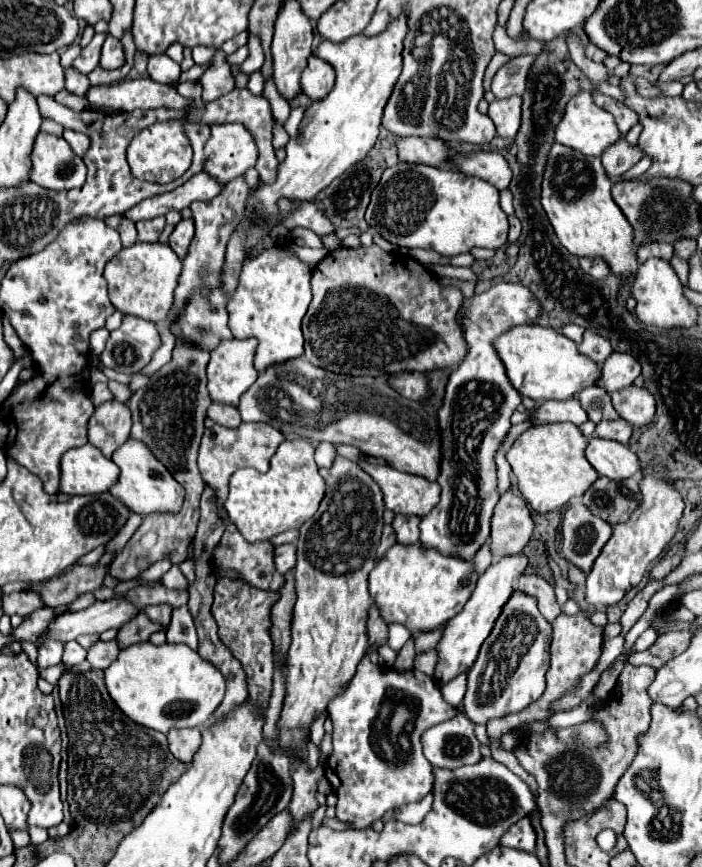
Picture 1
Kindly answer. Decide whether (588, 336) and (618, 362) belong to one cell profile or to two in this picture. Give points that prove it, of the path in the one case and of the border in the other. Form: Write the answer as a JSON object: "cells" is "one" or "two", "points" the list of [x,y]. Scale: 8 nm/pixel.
{"cells":"two","points":[[601,367],[603,366],[605,359],[608,359],[609,355],[614,350]]}

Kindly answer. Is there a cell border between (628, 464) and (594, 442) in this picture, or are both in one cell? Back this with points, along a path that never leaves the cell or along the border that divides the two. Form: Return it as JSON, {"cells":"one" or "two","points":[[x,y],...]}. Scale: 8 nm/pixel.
{"cells":"one","points":[[613,458]]}

